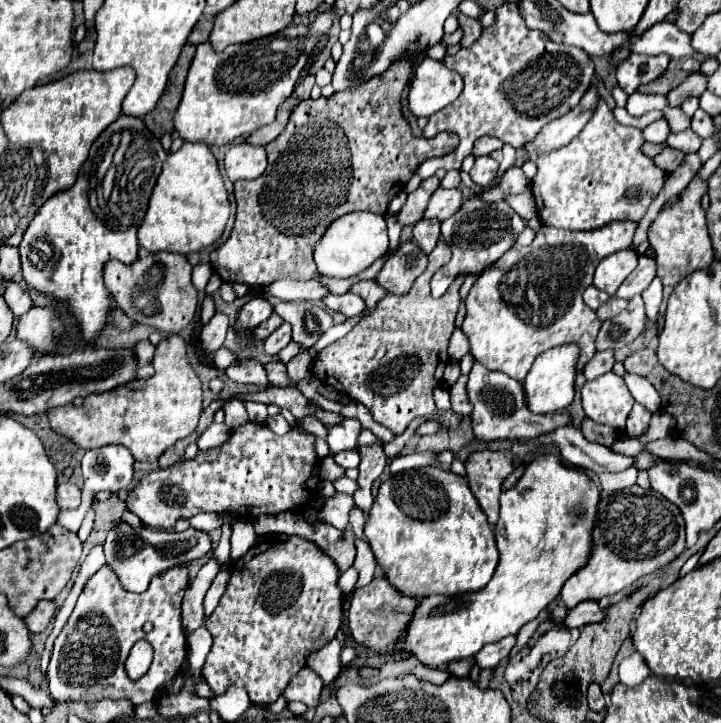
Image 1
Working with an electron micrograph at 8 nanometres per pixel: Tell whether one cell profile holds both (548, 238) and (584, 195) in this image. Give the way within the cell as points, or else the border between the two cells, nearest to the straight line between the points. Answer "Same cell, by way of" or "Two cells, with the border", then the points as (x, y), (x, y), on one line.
Two cells, with the border (542, 226), (564, 229), (569, 231), (590, 231), (593, 229), (603, 228), (605, 225), (614, 223), (615, 221), (637, 222)

